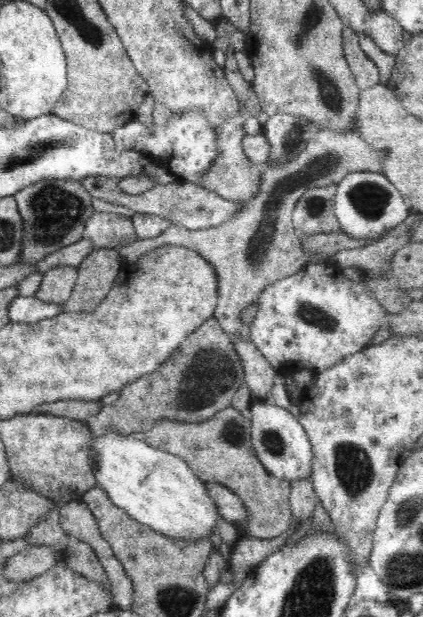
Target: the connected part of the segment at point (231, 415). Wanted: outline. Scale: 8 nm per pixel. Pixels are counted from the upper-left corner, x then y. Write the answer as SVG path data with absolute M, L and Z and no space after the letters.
M228 406L204 422L162 418L150 430L133 436L136 440L146 441L152 448L179 456L203 481L216 482L234 491L248 511L248 520L237 527L241 535L266 541L282 536L290 528L293 516L289 503L290 484L272 476L258 460L251 441L251 420L241 411Z

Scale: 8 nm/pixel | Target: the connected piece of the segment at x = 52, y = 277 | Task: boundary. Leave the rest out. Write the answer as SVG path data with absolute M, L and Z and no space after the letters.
M58 265L50 268L43 274L40 288L36 291L35 297L46 304L63 305L70 298L76 278L78 278L77 267Z

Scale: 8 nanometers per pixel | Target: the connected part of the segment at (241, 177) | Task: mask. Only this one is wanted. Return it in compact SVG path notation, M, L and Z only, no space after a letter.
M242 101L240 102L240 113L236 117L228 118L216 129L216 133L218 133L217 159L214 160L209 170L203 174L197 184L202 188L213 190L218 196L226 198L228 201L246 203L253 200L254 196L258 194L265 164L254 164L244 152L243 141L246 133L244 133L243 122L246 120L248 113L246 107L242 105Z

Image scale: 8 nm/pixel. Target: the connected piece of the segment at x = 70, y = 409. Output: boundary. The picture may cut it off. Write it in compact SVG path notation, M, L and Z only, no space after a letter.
M57 400L42 403L32 408L35 415L63 416L69 419L86 422L92 415L100 412L101 403L98 400Z

